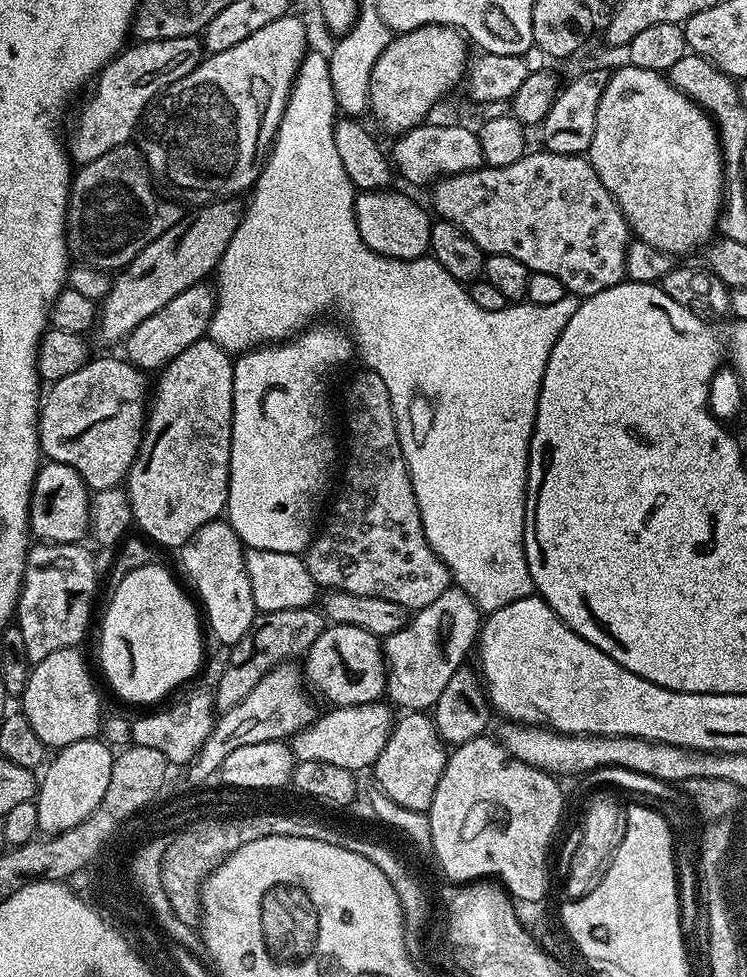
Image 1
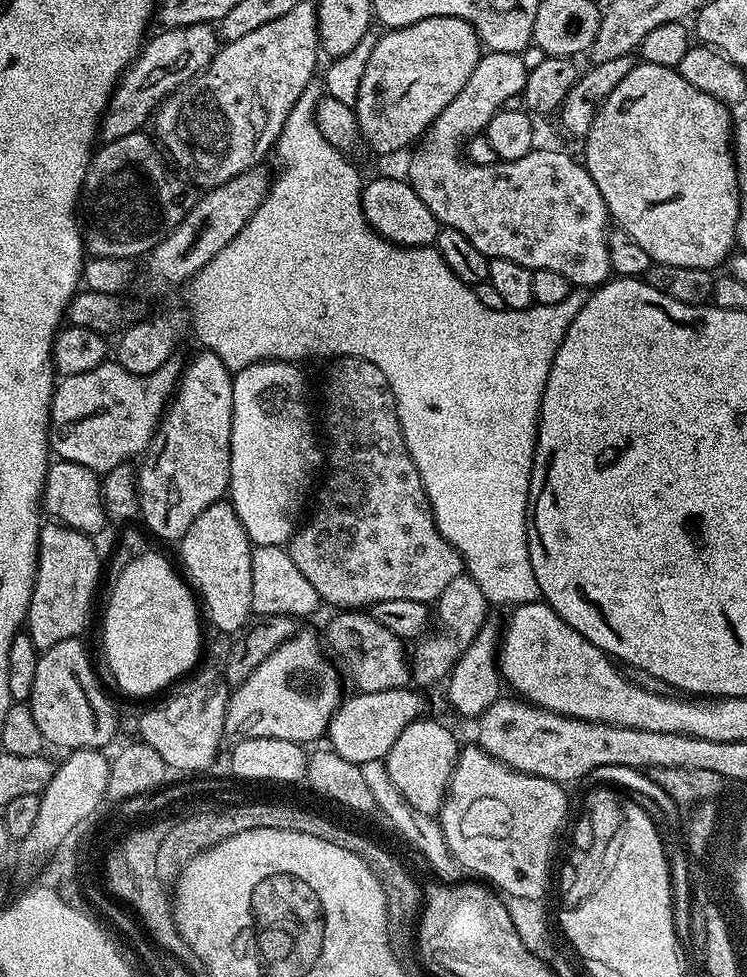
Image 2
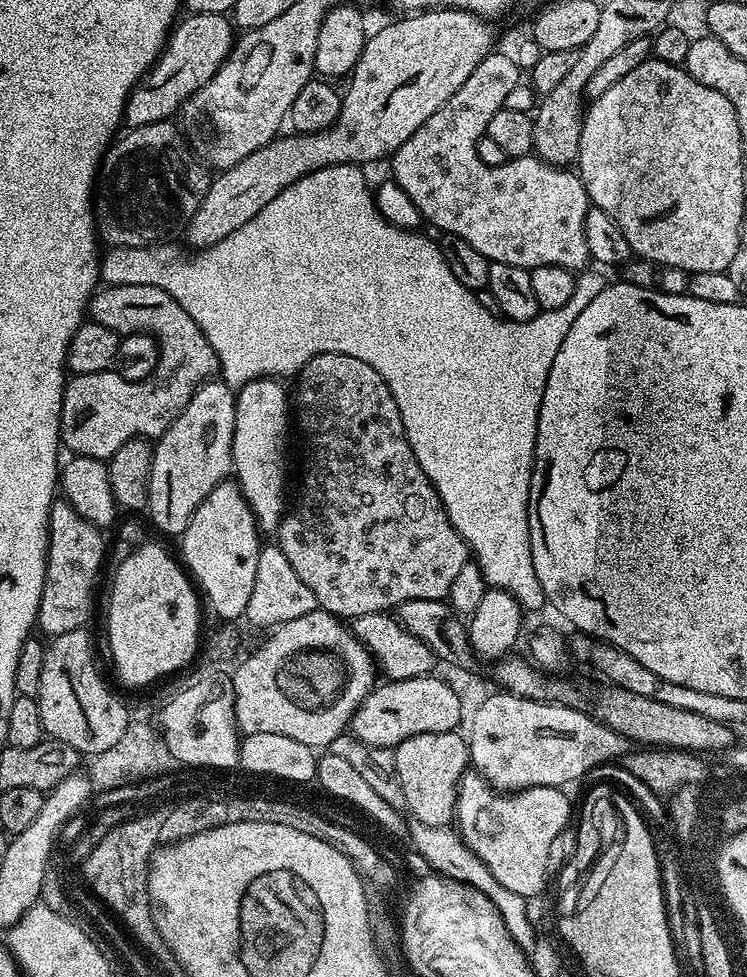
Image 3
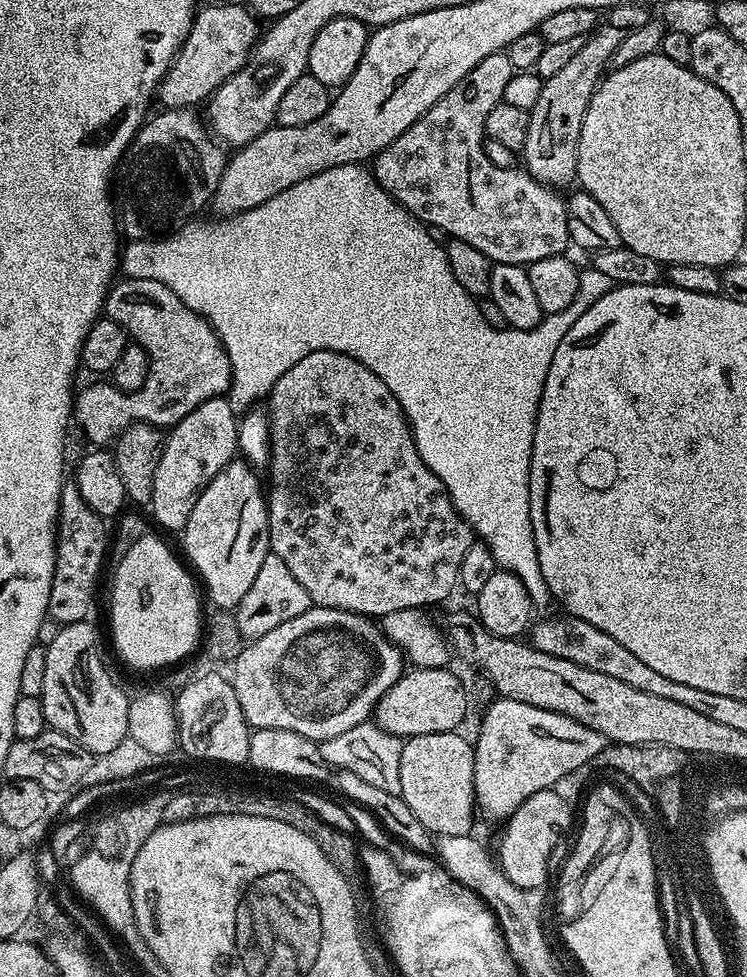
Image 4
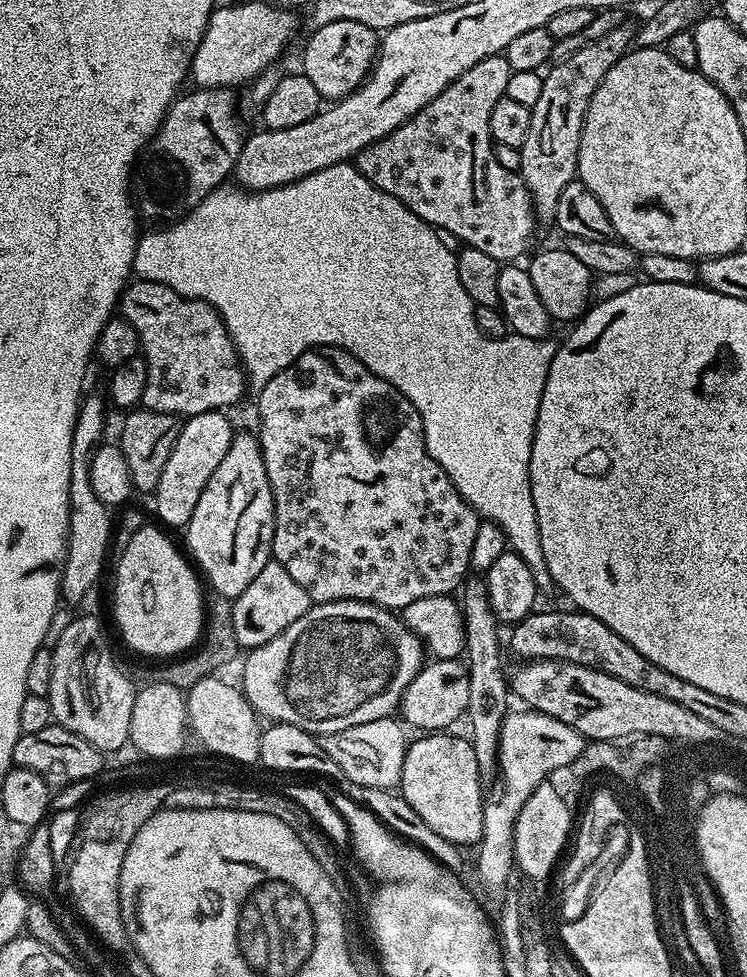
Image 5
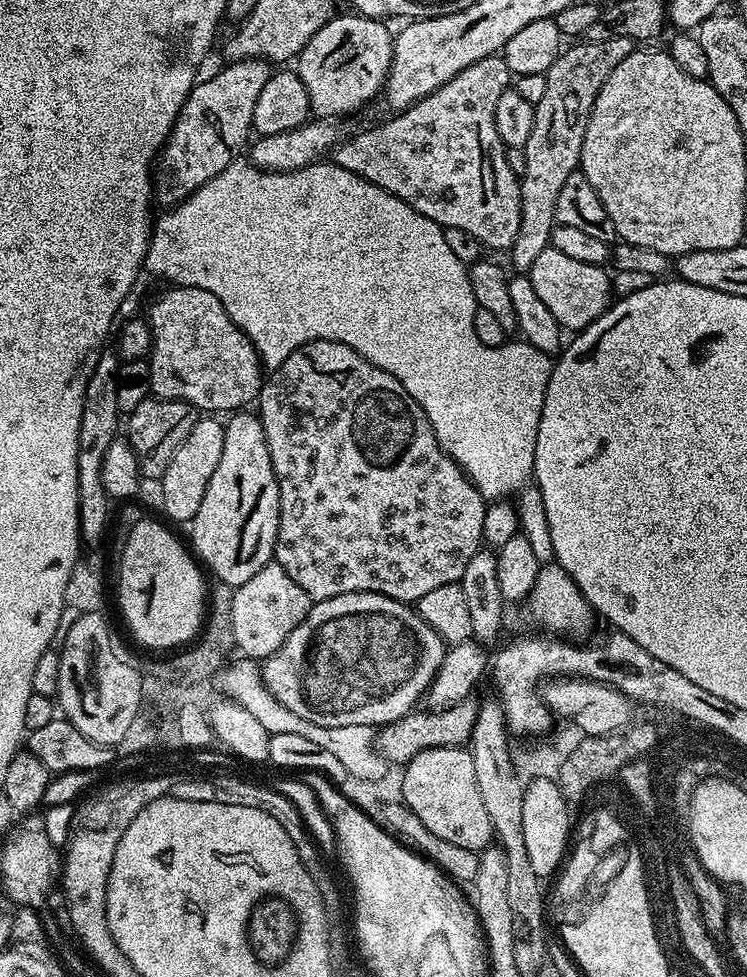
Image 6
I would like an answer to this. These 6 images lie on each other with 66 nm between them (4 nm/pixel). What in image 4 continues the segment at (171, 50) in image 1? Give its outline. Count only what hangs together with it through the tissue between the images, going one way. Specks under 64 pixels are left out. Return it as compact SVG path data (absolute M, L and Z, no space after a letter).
M212 4L197 11L190 34L186 34L186 42L178 50L170 70L160 83L158 100L164 108L203 105L248 61L262 35L262 24L251 8L240 4Z

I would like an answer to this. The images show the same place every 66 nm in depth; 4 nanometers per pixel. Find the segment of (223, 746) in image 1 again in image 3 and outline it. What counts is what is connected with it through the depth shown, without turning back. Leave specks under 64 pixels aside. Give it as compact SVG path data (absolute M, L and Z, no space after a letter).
M323 610L302 614L302 618L280 625L269 636L272 637L231 673L237 729L244 736L286 734L286 738L294 738L294 742L302 742L307 748L327 749L345 735L352 715L378 683L378 664L373 653L341 617Z

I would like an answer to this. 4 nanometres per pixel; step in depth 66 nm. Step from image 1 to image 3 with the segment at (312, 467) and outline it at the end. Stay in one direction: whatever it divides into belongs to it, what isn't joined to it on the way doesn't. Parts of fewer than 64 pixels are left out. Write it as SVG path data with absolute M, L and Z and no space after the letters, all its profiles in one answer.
M269 378L266 380L255 380L246 386L242 386L236 392L236 421L234 422L234 442L232 443L232 463L234 465L234 479L243 490L244 497L256 518L256 523L265 533L275 533L280 526L280 519L284 517L286 511L286 500L284 504L284 455L288 452L288 424L290 428L290 396L284 393L284 388L279 379Z

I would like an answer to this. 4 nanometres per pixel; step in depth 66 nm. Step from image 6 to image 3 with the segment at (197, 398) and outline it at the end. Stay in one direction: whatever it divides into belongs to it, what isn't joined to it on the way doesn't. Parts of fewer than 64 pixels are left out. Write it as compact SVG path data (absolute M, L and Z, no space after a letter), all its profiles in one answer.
M104 286L92 293L92 299L88 301L87 315L91 323L101 324L110 330L121 334L146 334L156 341L158 350L158 362L152 373L138 382L117 379L116 392L104 392L105 373L82 374L72 376L65 383L64 397L62 398L62 410L60 411L60 443L69 453L78 456L89 456L107 462L114 454L114 450L121 448L127 440L137 438L158 438L171 424L186 410L190 398L200 389L201 384L207 384L217 375L220 363L214 354L214 346L202 334L198 322L170 298L166 290L158 286Z

